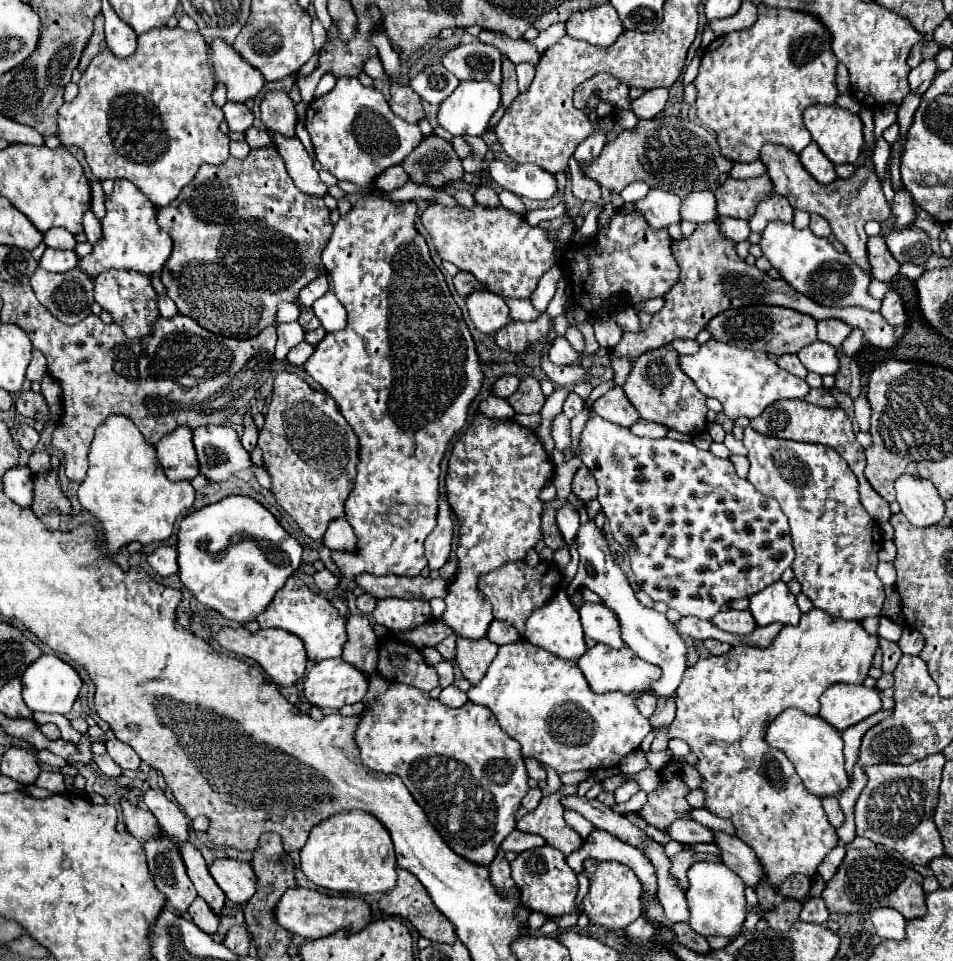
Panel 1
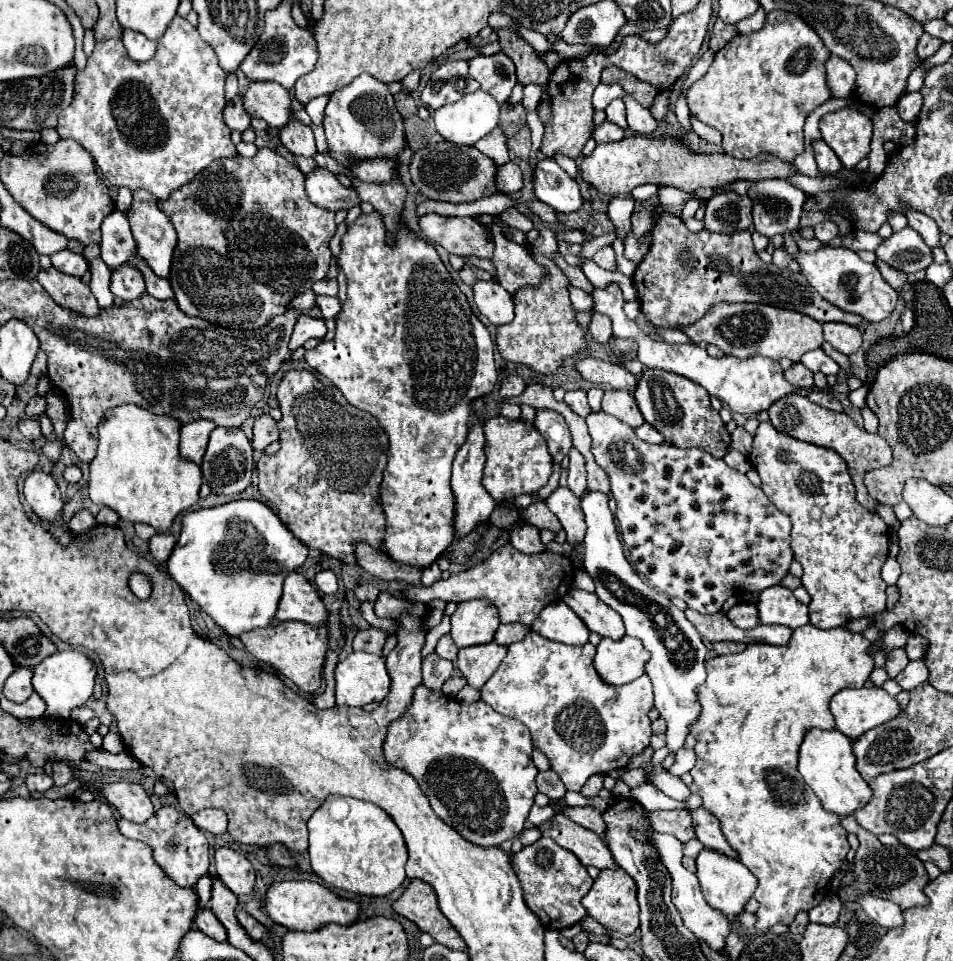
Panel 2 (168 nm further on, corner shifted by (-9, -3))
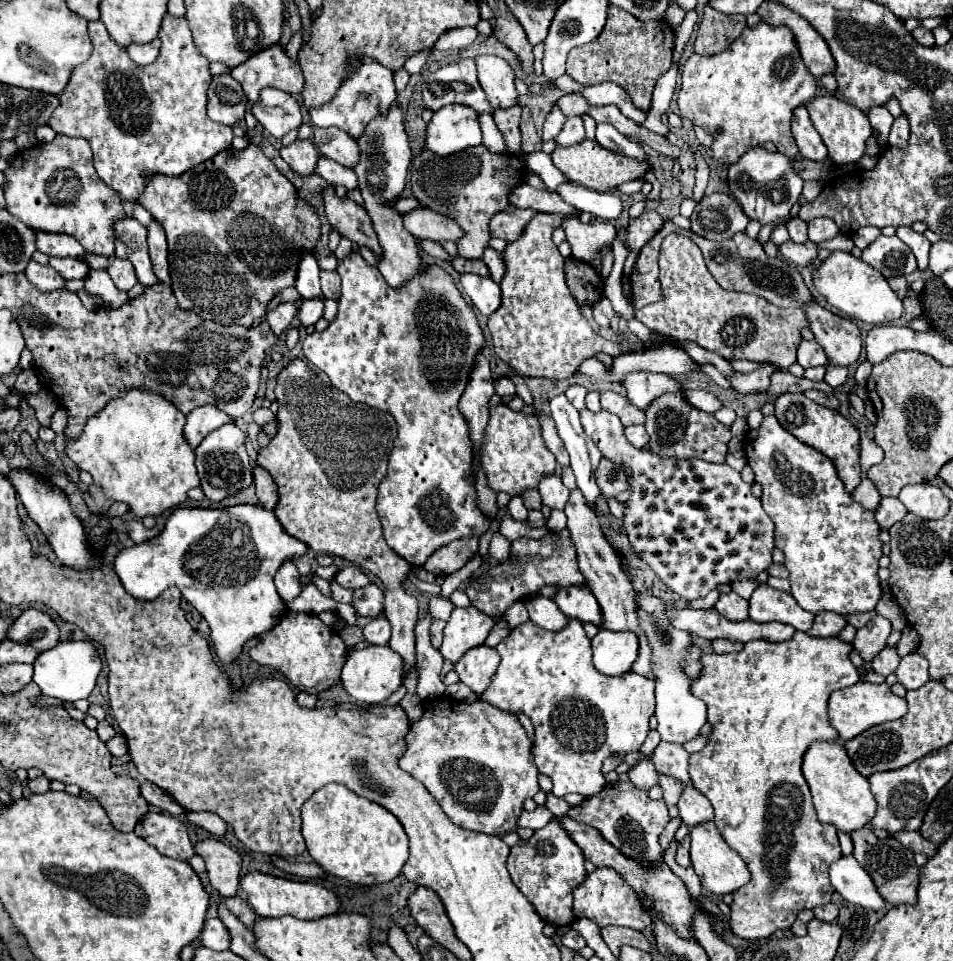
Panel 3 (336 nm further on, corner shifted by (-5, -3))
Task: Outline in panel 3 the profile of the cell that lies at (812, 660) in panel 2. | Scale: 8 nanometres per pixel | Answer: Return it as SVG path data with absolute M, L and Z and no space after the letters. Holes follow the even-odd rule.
M796 632L788 642L752 640L736 654L704 654L704 672L692 684L692 694L708 706L712 734L704 750L690 754L690 776L694 786L710 800L722 838L742 856L750 870L750 882L732 892L734 902L730 904L728 924L740 938L762 940L776 930L788 930L800 910L828 904L834 894L828 868L842 852L836 828L816 820L802 774L802 756L818 740L838 740L826 708L832 690L860 680L858 668L848 658L850 650L852 646L840 638L812 638L804 632Z

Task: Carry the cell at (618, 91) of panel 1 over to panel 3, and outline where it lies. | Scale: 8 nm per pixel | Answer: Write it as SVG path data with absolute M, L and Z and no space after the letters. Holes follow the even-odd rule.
M608 6L608 20L604 30L590 44L572 48L566 58L566 74L582 86L594 86L600 82L614 82L622 86L636 108L648 108L656 80L672 66L674 30L666 20L642 22L628 12Z

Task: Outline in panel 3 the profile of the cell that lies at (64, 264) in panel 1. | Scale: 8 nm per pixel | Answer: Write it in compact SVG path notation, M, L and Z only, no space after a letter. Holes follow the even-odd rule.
M50 258L50 266L60 272L64 280L70 278L86 278L88 276L88 264L80 258Z

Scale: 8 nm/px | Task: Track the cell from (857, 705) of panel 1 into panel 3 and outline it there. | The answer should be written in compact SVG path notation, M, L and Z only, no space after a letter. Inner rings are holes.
M858 682L854 686L848 686L844 690L834 690L830 694L830 704L828 704L828 714L830 714L830 722L832 726L838 730L842 740L854 738L858 734L862 734L864 730L888 722L888 720L898 720L908 712L906 700L896 696L890 686L884 684L870 684L870 682Z

